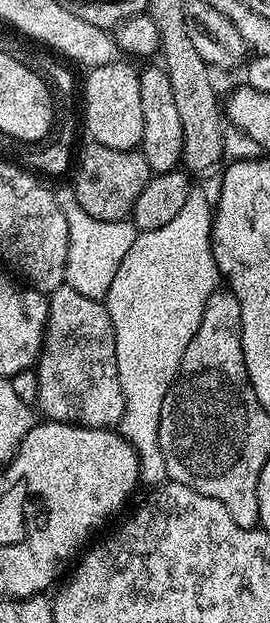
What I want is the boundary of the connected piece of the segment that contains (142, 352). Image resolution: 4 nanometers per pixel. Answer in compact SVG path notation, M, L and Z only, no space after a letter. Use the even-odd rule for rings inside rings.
M199 186L187 194L186 205L171 220L158 229L142 231L135 238L131 250L127 250L119 271L111 281L111 290L104 298L105 309L115 330L115 354L123 362L123 398L125 409L121 415L119 431L135 450L141 467L140 479L149 486L160 486L167 480L167 462L163 462L163 450L159 450L159 418L163 410L163 398L173 385L183 362L183 354L199 330L203 318L203 306L211 294L218 291L219 273L213 257L213 209Z

